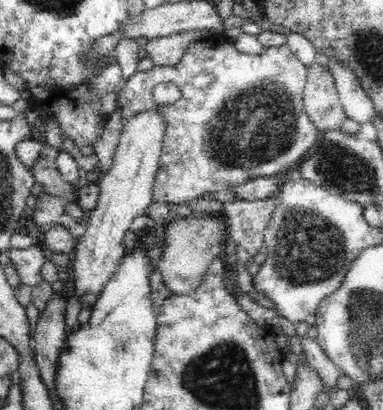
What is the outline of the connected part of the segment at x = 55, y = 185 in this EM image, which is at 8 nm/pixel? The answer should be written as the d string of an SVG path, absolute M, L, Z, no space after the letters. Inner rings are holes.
M49 144L40 145L38 161L28 167L34 176L35 182L42 185L42 191L51 196L60 196L67 199L69 203L78 203L79 190L76 185L66 183L55 164L58 150Z

